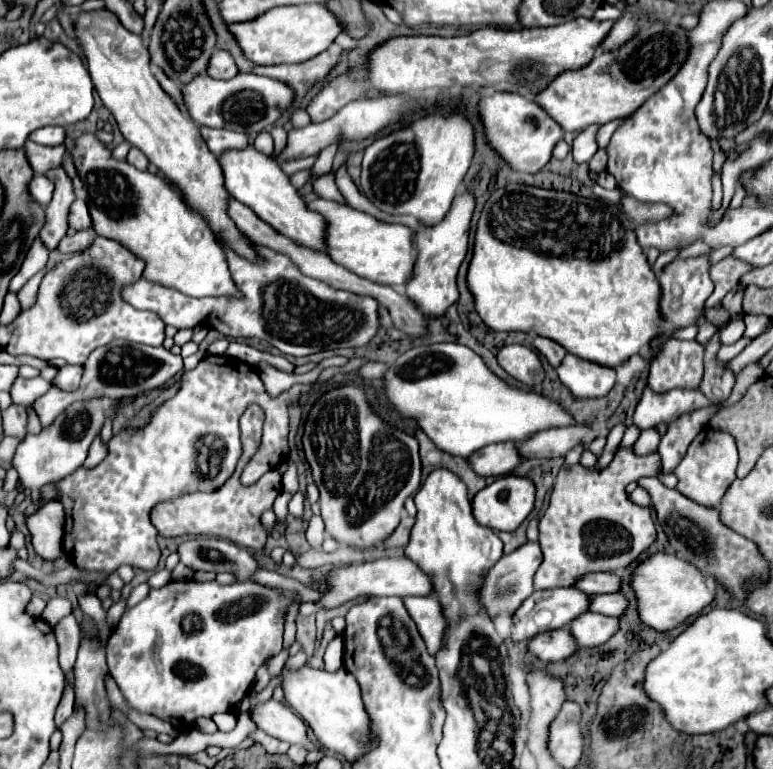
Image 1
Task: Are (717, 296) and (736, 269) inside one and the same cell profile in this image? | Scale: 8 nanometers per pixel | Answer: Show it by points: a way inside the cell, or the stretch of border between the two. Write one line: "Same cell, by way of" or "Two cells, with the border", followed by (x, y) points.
Same cell, by way of (728, 285)

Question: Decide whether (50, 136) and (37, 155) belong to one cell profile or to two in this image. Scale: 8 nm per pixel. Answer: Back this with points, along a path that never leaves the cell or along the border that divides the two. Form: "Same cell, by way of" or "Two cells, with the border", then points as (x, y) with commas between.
Two cells, with the border (29, 138), (30, 141), (33, 141), (38, 145), (43, 145), (46, 147), (57, 147), (58, 145), (63, 144)

